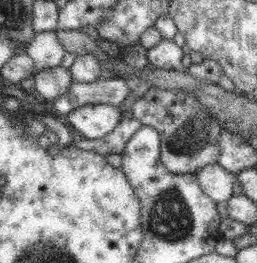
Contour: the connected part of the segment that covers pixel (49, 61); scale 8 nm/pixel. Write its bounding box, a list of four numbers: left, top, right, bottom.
[22,31,65,70]

